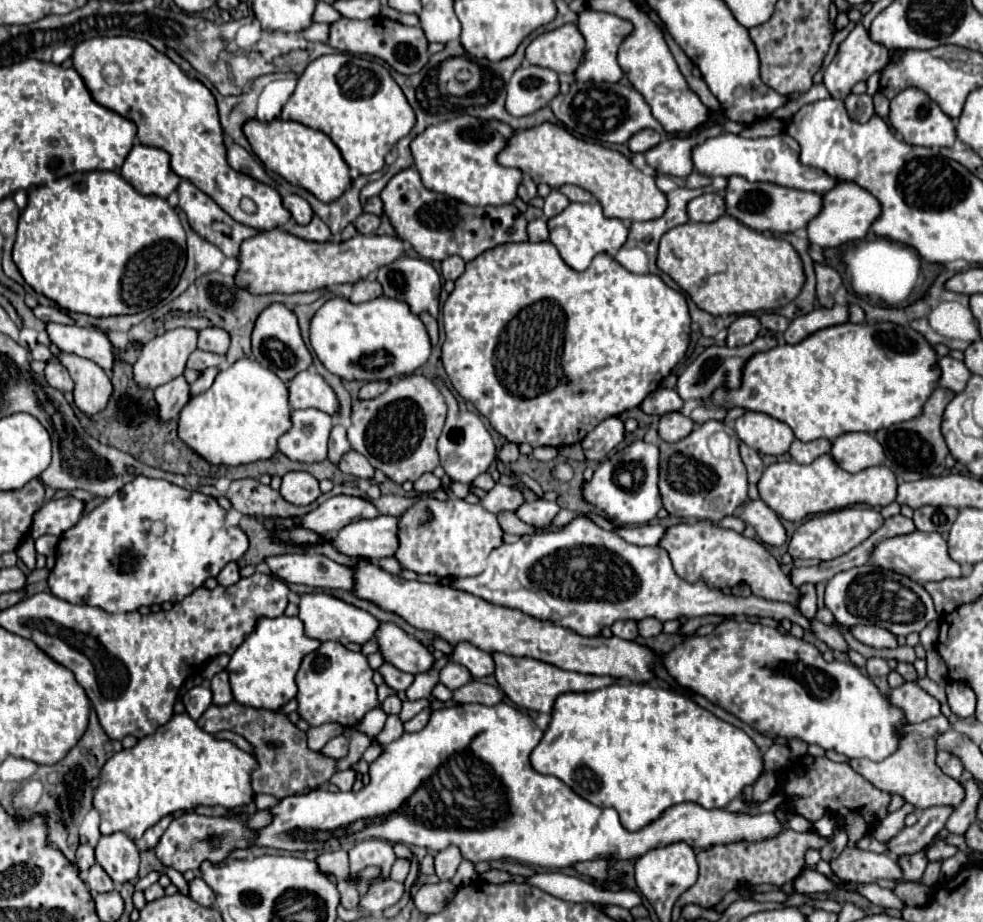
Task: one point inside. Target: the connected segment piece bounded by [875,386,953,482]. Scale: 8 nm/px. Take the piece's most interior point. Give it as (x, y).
(917, 446)

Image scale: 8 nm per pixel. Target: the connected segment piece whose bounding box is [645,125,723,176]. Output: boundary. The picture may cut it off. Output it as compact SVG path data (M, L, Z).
M714 125L705 129L697 138L665 138L653 150L645 152L647 164L661 174L669 176L689 176L693 172L691 148L705 138L711 138L723 133L723 128Z

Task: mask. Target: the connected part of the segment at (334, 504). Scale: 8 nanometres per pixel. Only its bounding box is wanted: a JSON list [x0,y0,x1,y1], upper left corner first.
[295,496,379,536]

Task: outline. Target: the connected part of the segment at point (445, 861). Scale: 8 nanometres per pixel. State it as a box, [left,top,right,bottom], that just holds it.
[435,846,463,880]

